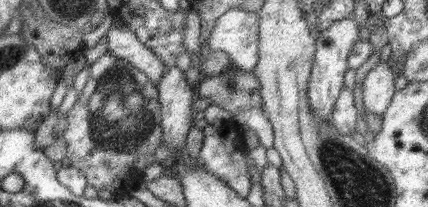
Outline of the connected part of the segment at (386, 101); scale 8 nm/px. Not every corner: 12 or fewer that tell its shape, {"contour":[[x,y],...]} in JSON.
{"contour":[[380,62],[365,76],[366,112],[383,116],[395,94],[395,72]]}

